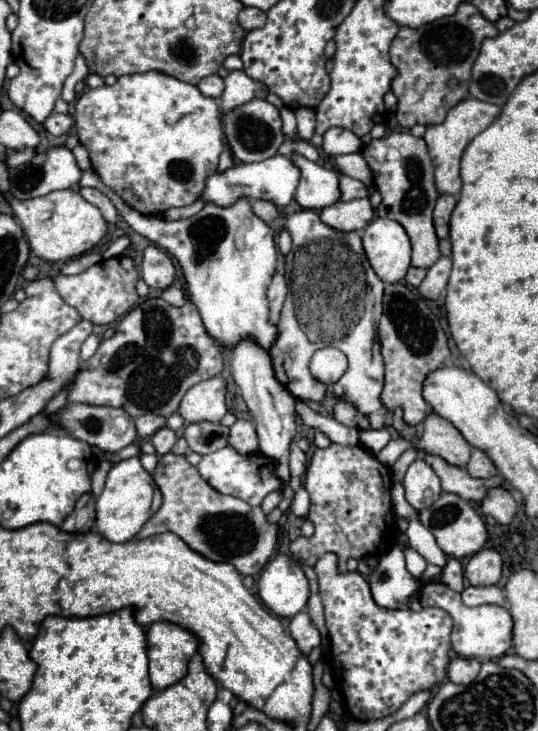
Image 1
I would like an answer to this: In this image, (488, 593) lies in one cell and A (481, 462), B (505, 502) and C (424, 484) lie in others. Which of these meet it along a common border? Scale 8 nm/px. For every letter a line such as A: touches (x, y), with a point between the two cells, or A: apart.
A: apart
B: apart
C: apart

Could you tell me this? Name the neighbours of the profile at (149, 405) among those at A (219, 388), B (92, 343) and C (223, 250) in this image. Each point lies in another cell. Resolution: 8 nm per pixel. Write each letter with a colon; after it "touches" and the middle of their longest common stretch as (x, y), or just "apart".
A: touches (195, 384)
B: touches (94, 354)
C: touches (204, 326)

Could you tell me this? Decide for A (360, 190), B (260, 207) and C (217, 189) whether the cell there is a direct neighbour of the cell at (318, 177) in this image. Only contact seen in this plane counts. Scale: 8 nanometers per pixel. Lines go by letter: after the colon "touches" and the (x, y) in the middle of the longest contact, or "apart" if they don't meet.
A: touches (339, 187)
B: apart
C: touches (299, 177)

